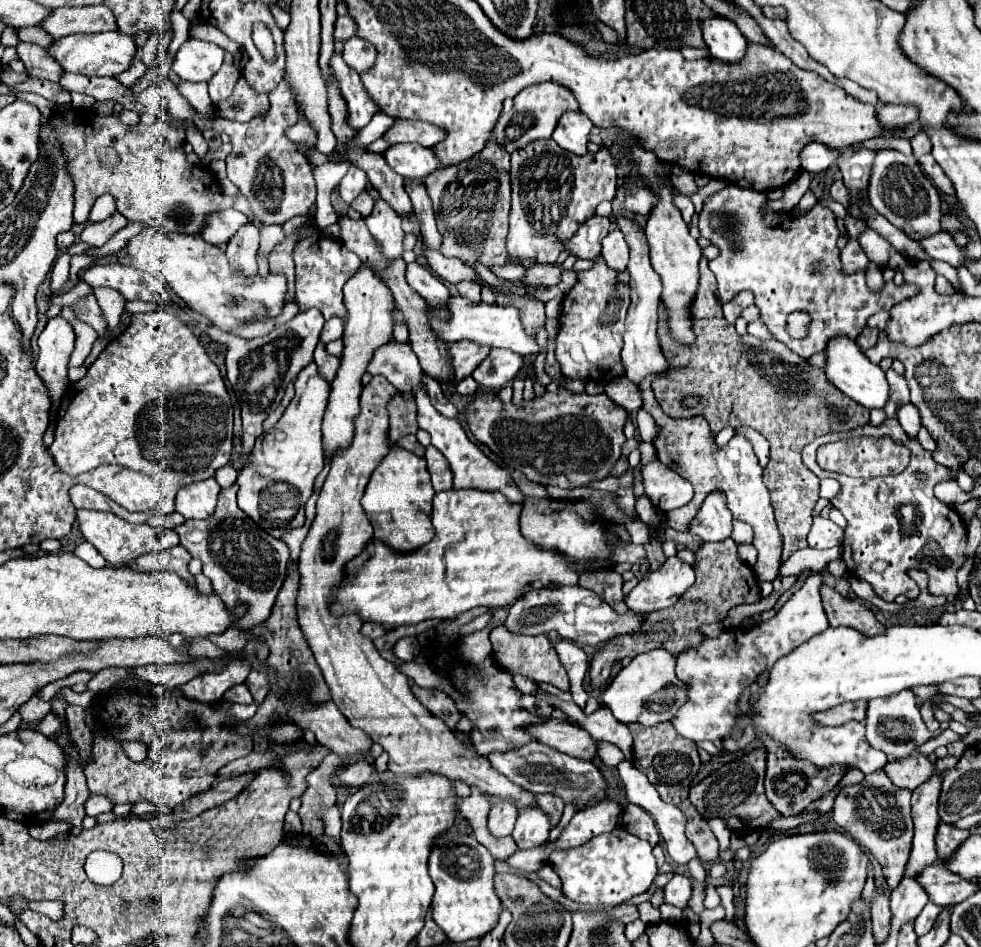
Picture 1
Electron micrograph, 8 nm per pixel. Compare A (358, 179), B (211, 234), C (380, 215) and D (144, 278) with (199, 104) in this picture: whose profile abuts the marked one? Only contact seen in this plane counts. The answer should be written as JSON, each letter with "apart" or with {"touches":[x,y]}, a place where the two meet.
{"A":"apart","B":"apart","C":"apart","D":"apart"}

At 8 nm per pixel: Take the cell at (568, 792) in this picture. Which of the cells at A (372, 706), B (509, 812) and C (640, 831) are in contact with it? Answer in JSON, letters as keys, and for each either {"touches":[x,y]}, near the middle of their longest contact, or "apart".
{"A":{"touches":[507,777]},"B":"apart","C":"apart"}

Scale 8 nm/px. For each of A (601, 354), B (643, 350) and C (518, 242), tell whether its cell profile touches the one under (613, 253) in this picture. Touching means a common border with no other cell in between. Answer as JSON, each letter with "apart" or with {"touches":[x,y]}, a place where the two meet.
{"A":{"touches":[607,265]},"B":{"touches":[627,246]},"C":"apart"}

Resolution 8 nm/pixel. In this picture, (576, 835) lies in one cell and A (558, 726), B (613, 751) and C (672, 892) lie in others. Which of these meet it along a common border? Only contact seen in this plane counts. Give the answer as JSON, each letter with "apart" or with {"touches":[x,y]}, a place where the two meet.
{"A":"apart","B":"apart","C":"apart"}

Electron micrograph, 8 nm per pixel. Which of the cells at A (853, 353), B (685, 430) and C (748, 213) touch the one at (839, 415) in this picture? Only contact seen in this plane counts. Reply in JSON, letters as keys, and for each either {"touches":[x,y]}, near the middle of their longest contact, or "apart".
{"A":{"touches":[843,392]},"B":{"touches":[773,513]},"C":{"touches":[715,280]}}

